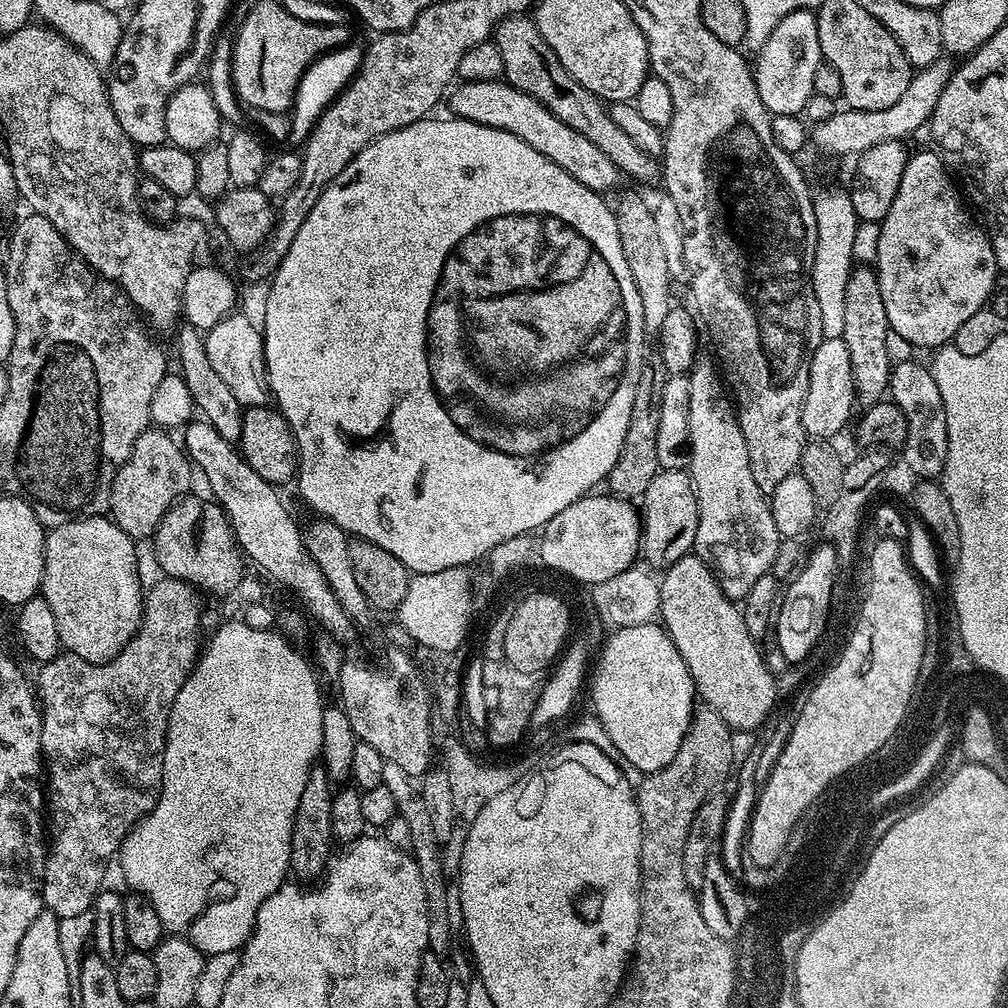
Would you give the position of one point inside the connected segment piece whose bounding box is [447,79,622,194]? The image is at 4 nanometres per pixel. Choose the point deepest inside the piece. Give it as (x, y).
(498, 104)

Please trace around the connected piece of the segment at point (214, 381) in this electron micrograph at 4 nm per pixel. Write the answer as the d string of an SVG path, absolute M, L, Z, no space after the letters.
M184 322L175 329L175 332L176 356L180 359L178 375L184 379L186 387L190 389L190 398L195 411L209 424L212 424L214 430L218 430L218 434L222 434L222 438L226 438L226 442L239 445L245 405L240 404L238 398L234 398L230 386L226 386L224 379L214 371L214 366L210 362L209 356L206 355L206 346L201 329Z

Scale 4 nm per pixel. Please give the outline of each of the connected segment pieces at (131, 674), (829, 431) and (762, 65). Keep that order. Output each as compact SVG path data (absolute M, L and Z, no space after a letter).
M160 578L160 581L151 589L147 589L144 598L144 616L140 619L140 628L132 636L131 642L127 644L124 649L122 649L110 662L105 664L91 664L86 662L82 658L71 654L61 654L55 656L52 660L41 663L40 668L40 690L38 686L38 700L42 705L42 723L40 725L40 751L42 753L43 763L46 765L46 812L50 817L50 851L47 853L46 859L44 861L44 883L42 885L42 891L44 894L44 907L47 911L53 912L55 916L60 917L60 919L71 918L75 915L82 914L83 912L89 911L92 906L92 901L96 899L96 893L101 891L102 885L100 884L104 880L104 863L108 859L115 857L119 853L120 845L125 836L132 831L132 828L138 821L147 816L148 813L154 810L154 806L158 802L160 797L160 791L162 790L162 778L164 777L164 740L168 737L168 719L172 713L171 707L174 702L174 698L178 694L178 690L184 685L184 679L192 673L192 669L196 667L196 662L200 658L202 651L202 640L200 644L200 596L201 593L197 591L195 587L191 584L187 584L184 580L174 580L171 578Z
M825 338L808 357L808 385L800 404L800 421L805 433L817 440L831 441L853 419L852 407L857 407L854 376L846 342L841 338Z
M812 10L786 14L778 26L766 38L766 42L755 53L754 75L758 86L758 98L772 116L790 114L800 116L808 99L814 95L814 70L822 62L818 42L818 22Z

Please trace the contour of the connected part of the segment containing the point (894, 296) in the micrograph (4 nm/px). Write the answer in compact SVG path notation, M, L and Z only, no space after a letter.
M913 151L909 155L906 170L902 170L898 194L894 194L894 202L890 202L890 210L879 225L881 237L878 238L874 271L889 329L916 348L939 350L945 347L955 341L958 326L984 305L998 279L998 269L988 233L970 211L939 152Z

